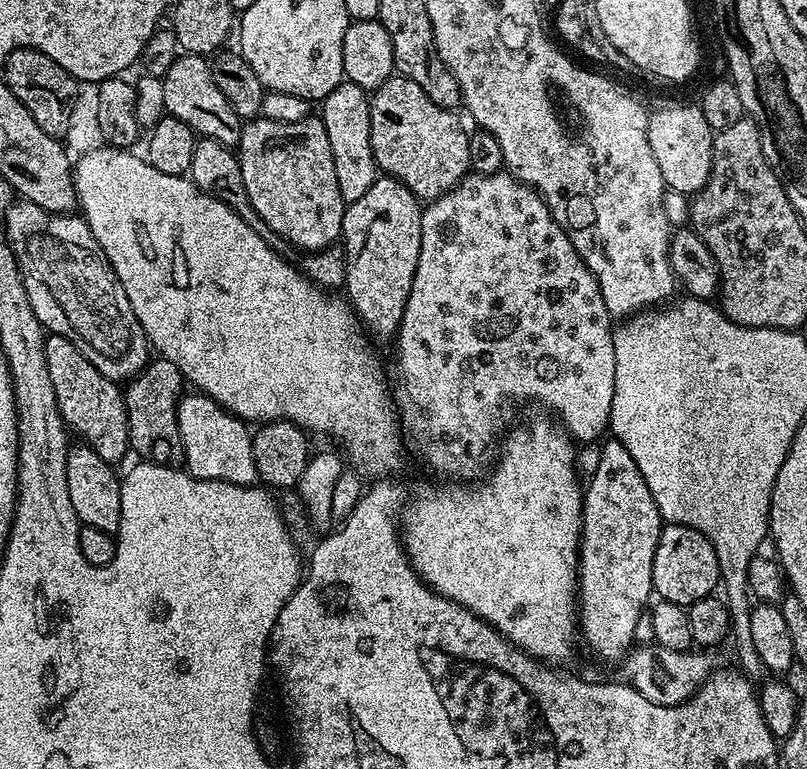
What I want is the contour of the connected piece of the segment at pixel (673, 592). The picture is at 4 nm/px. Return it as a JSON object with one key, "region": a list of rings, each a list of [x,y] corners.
{"region":[[[665,523],[660,529],[658,550],[654,550],[653,593],[666,602],[689,606],[713,595],[719,584],[718,558],[714,554],[714,546],[710,546],[707,538],[690,526]]]}

